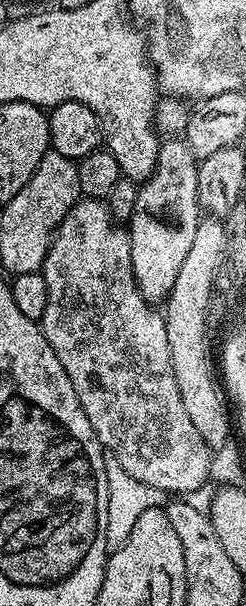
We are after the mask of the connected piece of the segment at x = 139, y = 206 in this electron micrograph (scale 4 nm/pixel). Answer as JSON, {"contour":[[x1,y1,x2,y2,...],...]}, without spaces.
{"contour":[[164,141,159,148,155,171,138,187,136,207,129,221,131,263,137,288,149,303,162,303,171,293,173,280,193,244,193,236,197,236,201,221,199,165,186,141]]}

